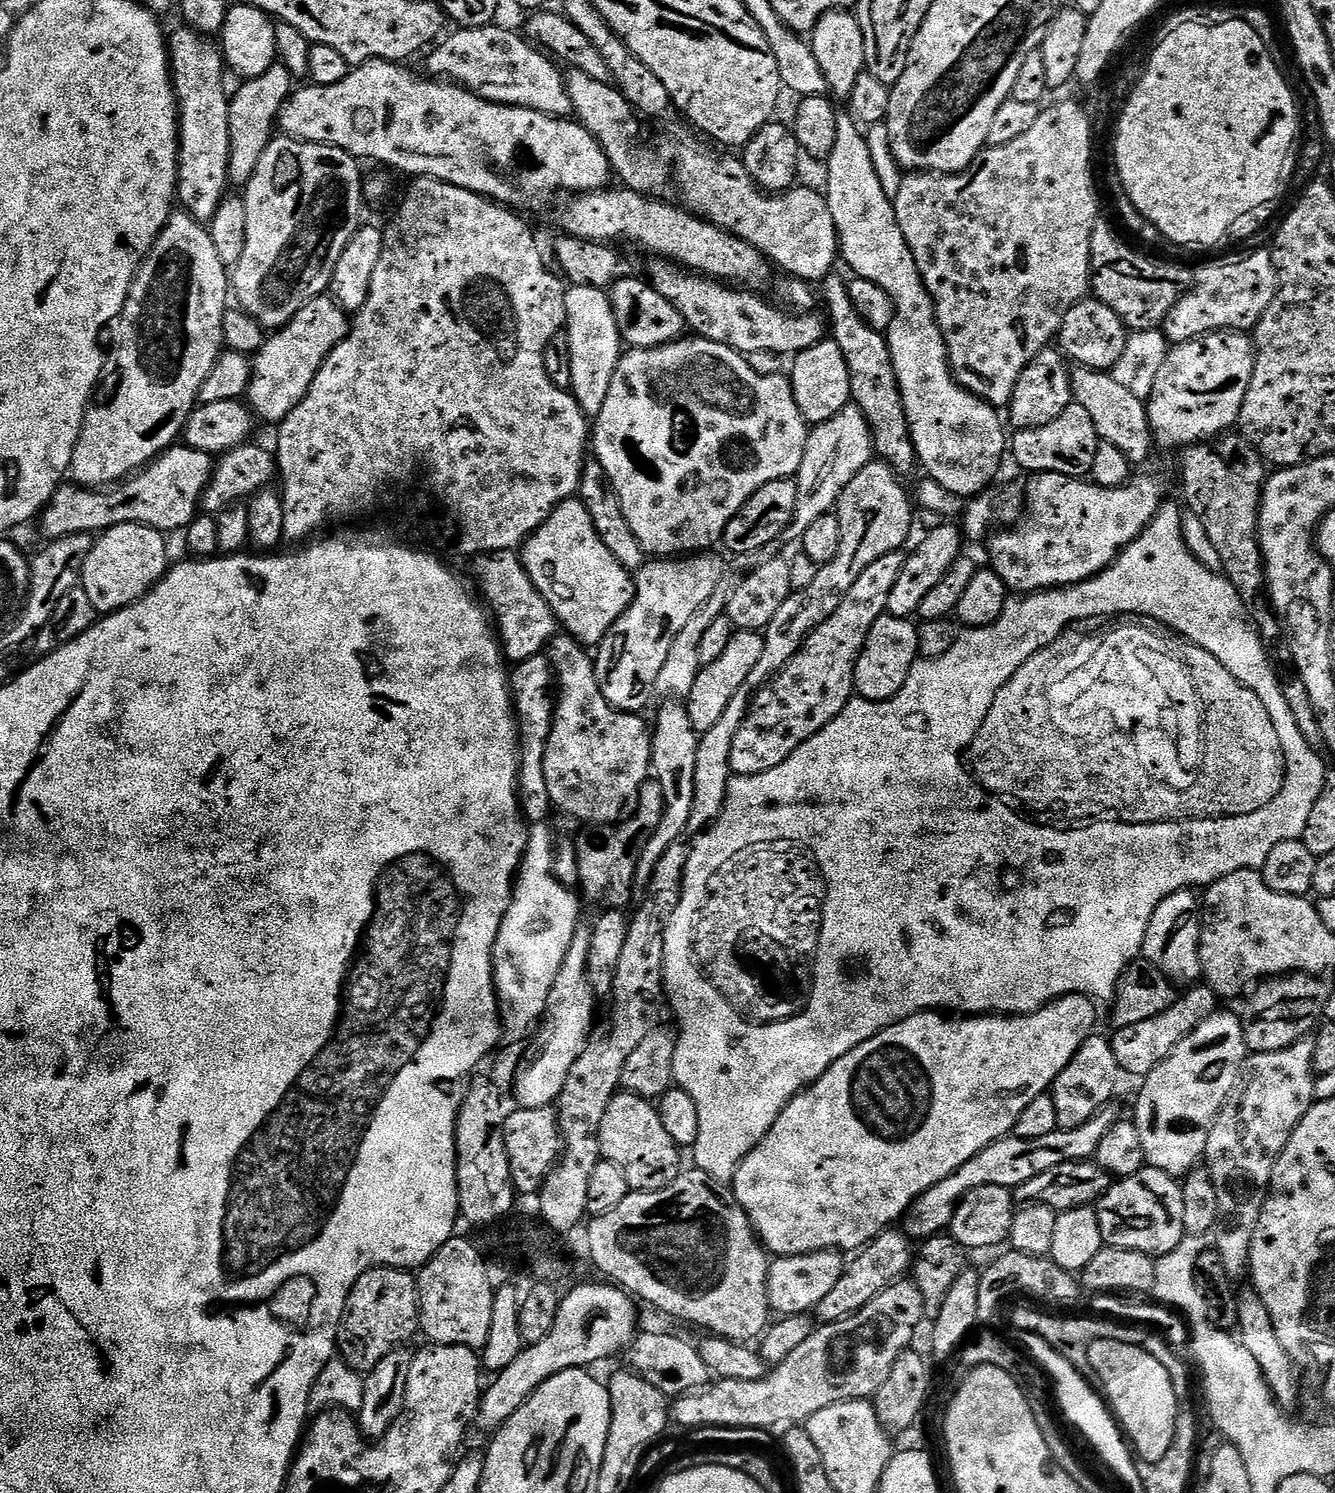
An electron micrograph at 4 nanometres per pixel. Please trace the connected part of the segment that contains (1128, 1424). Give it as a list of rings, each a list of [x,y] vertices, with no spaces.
[[[1117,1340],[1094,1342],[1094,1346],[1090,1346],[1088,1366],[1093,1373],[1096,1371],[1097,1378],[1104,1383],[1103,1395],[1135,1455],[1146,1462],[1166,1458],[1166,1450],[1170,1450],[1170,1442],[1174,1442],[1176,1417],[1182,1412],[1176,1401],[1176,1388],[1172,1385],[1173,1373],[1170,1369],[1162,1366],[1154,1354],[1142,1350],[1139,1344]]]

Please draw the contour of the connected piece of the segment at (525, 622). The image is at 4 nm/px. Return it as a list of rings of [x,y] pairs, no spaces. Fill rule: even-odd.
[[[511,548],[489,552],[477,560],[480,560],[476,564],[476,576],[480,579],[478,592],[483,603],[490,609],[490,616],[505,657],[512,664],[517,664],[526,658],[541,655],[552,637],[557,635],[558,625],[554,610],[550,610],[550,602],[542,598],[530,574],[526,574],[523,555],[517,549]]]

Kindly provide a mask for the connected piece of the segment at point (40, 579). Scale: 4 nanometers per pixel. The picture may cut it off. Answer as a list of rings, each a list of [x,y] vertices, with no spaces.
[[[93,533],[70,534],[57,540],[48,540],[45,548],[36,557],[34,555],[31,557],[32,577],[28,587],[28,598],[7,629],[10,643],[24,644],[27,640],[29,643],[42,630],[42,626],[50,622],[50,614],[54,614],[54,606],[58,606],[62,594],[79,585],[80,571],[86,562],[86,554],[90,554],[93,543]]]

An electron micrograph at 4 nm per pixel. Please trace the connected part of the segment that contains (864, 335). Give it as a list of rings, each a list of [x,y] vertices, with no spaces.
[[[829,274],[822,281],[824,300],[828,303],[826,320],[830,325],[831,339],[835,340],[838,350],[842,350],[846,358],[846,366],[852,379],[852,400],[860,407],[870,426],[875,455],[896,473],[905,474],[912,467],[915,469],[918,461],[906,422],[906,410],[902,406],[898,378],[894,374],[890,358],[887,335],[874,330],[874,326],[866,326],[866,321],[862,314],[858,314],[854,302],[850,302],[848,280],[836,275]]]

